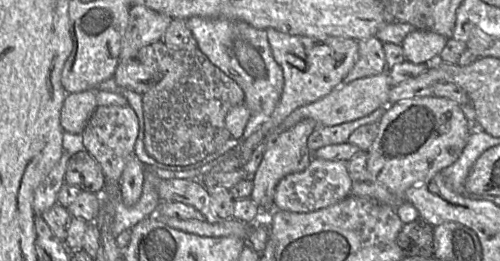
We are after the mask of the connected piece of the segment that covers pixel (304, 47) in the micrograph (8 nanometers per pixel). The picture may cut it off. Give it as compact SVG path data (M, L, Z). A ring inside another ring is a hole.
M273 28L265 29L272 55L281 67L284 78L283 90L278 104L271 116L253 133L244 140L240 147L221 155L212 171L221 171L220 166L229 156L240 149L257 148L294 110L315 102L332 90L339 87L346 75L359 59L359 41L351 38L333 37L316 38L307 36L289 35Z

